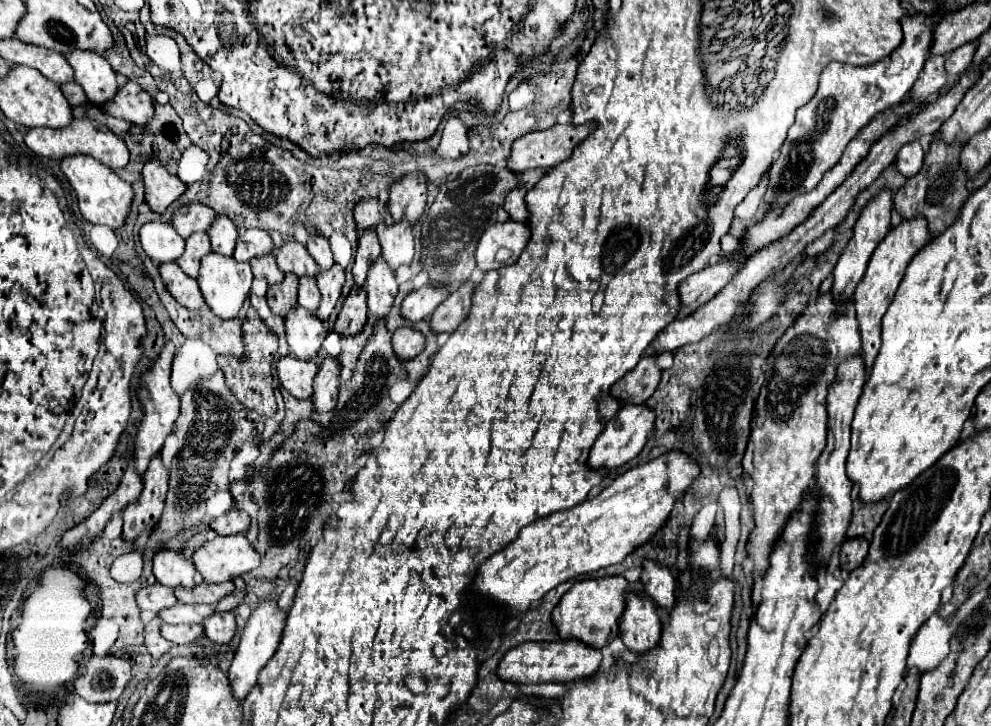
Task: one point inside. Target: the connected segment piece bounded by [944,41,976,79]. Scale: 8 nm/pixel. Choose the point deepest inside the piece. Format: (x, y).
(957, 61)

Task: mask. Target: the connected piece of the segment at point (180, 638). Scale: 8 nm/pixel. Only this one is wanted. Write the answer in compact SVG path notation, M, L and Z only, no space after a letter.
M162 625L160 631L174 645L190 645L204 637L202 625Z

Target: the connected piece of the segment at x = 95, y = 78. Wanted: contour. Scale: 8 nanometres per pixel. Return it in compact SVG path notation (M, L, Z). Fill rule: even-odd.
M72 51L66 59L74 67L76 83L86 91L88 99L94 103L104 103L116 95L116 73L102 55L94 51Z

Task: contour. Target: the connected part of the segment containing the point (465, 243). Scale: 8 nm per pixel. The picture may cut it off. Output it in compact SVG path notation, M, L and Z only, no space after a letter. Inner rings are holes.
M474 165L440 187L422 223L422 265L430 275L430 283L452 283L452 289L456 289L470 279L470 273L476 269L474 251L480 233L488 225L510 219L504 209L504 197L516 187L516 181L518 173L512 173L508 165Z

